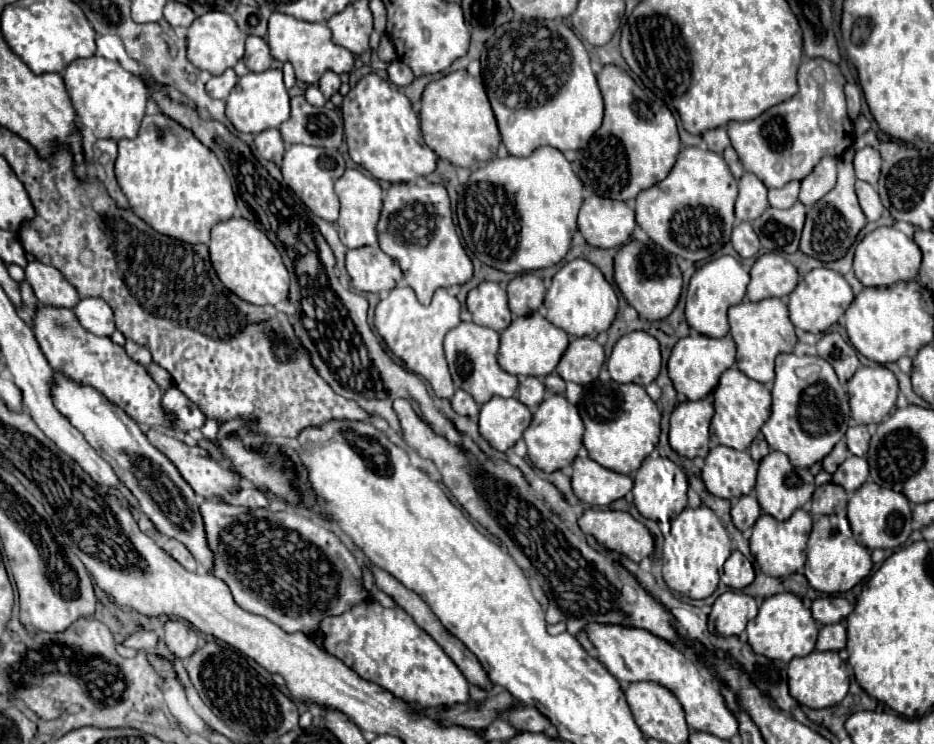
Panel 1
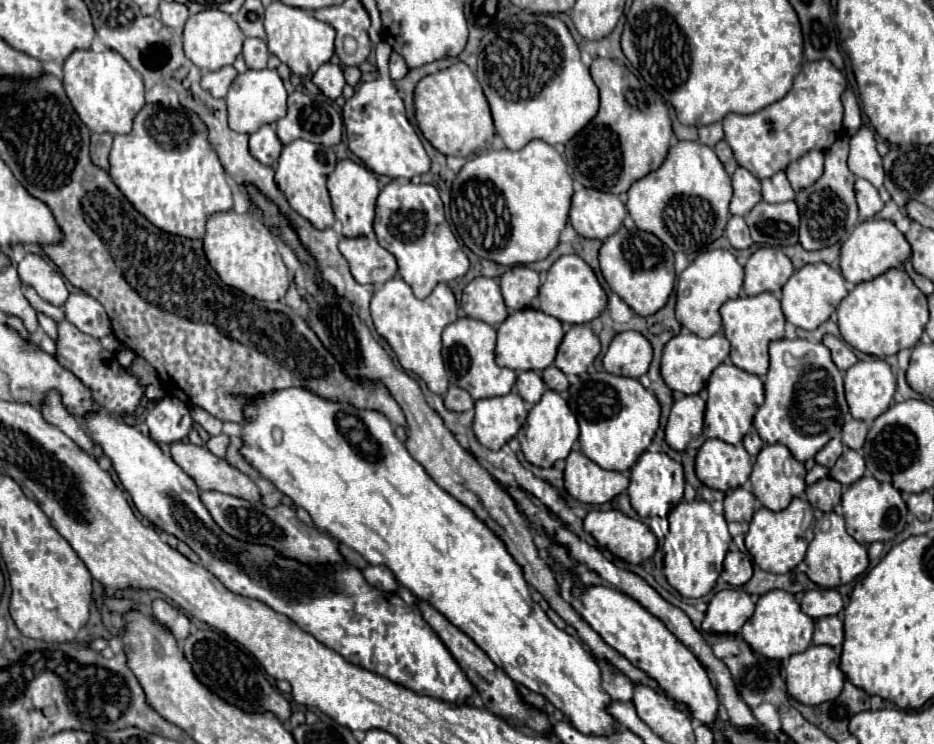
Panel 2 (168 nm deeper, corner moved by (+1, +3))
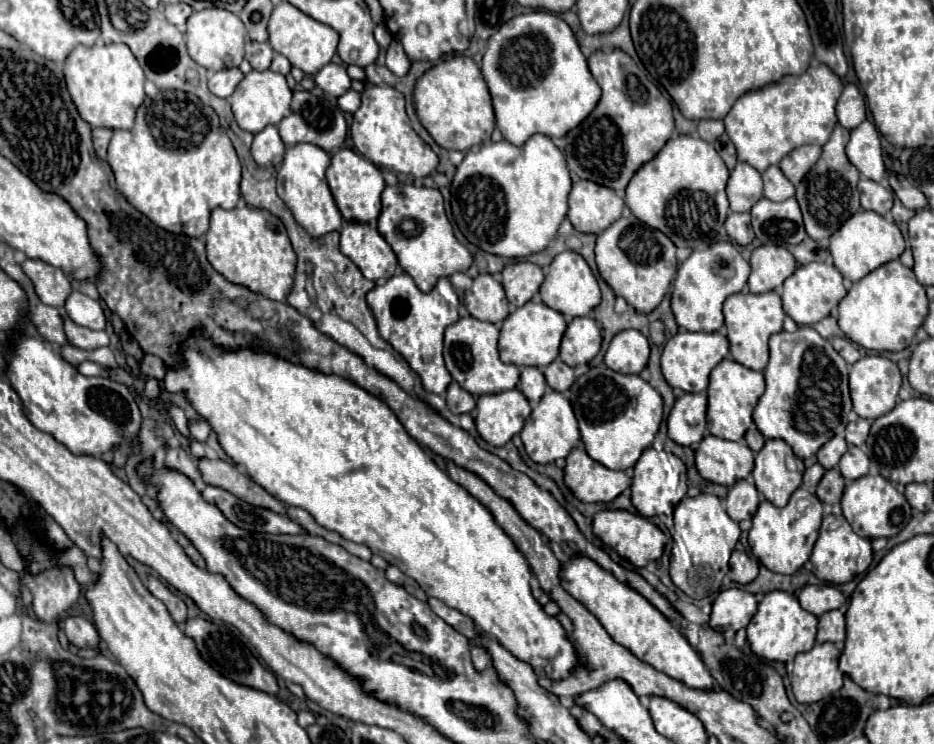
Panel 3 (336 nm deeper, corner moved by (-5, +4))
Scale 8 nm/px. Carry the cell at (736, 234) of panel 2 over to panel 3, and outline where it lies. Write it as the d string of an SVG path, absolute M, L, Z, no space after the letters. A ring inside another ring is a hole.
M730 213L726 219L728 237L738 245L748 245L754 239L754 231L750 227L750 213Z

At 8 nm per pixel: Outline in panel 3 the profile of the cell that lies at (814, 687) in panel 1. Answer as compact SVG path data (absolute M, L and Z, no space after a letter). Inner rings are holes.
M816 643L810 651L796 655L790 683L798 703L816 703L842 687L838 659L840 651L832 643Z

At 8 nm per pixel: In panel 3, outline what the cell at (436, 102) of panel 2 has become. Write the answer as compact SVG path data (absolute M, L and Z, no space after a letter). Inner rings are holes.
M456 55L428 69L416 81L414 103L420 123L444 149L468 151L474 145L490 141L490 135L496 125L492 99L478 65L470 57Z

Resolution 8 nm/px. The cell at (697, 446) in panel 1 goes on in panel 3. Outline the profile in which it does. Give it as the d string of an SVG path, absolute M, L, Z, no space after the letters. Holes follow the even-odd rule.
M684 393L668 417L668 437L678 445L696 445L706 431L706 395Z

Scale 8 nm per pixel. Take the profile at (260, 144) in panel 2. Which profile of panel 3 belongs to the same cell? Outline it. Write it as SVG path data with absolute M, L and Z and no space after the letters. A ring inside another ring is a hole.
M268 125L264 131L254 135L252 143L252 157L260 167L274 167L278 169L284 159L284 143L278 135L276 125Z

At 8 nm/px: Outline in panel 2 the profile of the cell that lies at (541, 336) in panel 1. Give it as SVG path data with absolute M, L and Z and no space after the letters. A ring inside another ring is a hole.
M534 308L518 310L510 314L498 328L496 364L506 366L510 370L544 370L554 362L562 336L564 336L562 322L556 320L554 316L548 316L542 310Z

